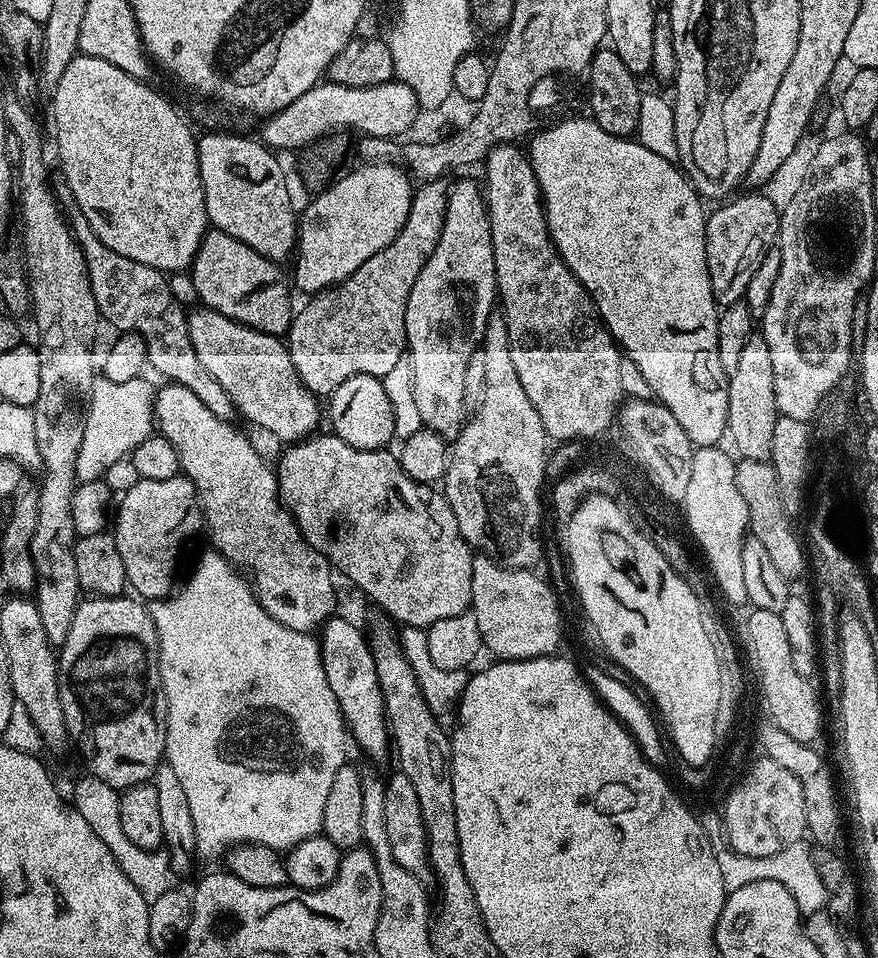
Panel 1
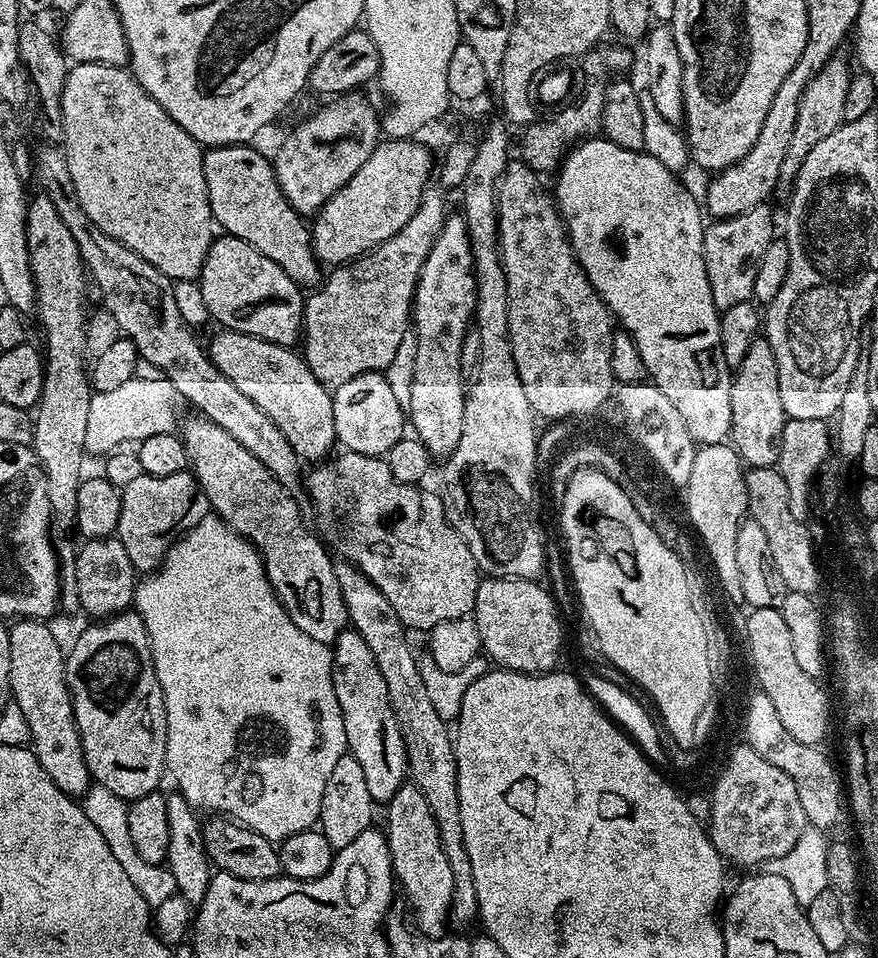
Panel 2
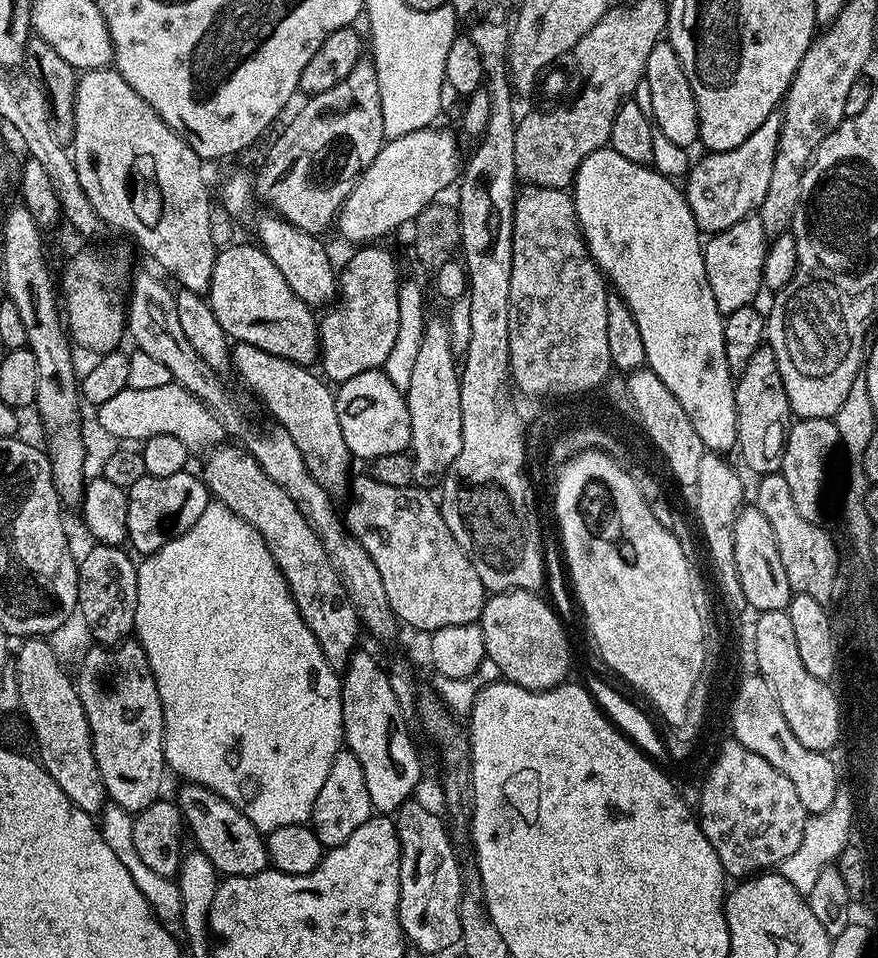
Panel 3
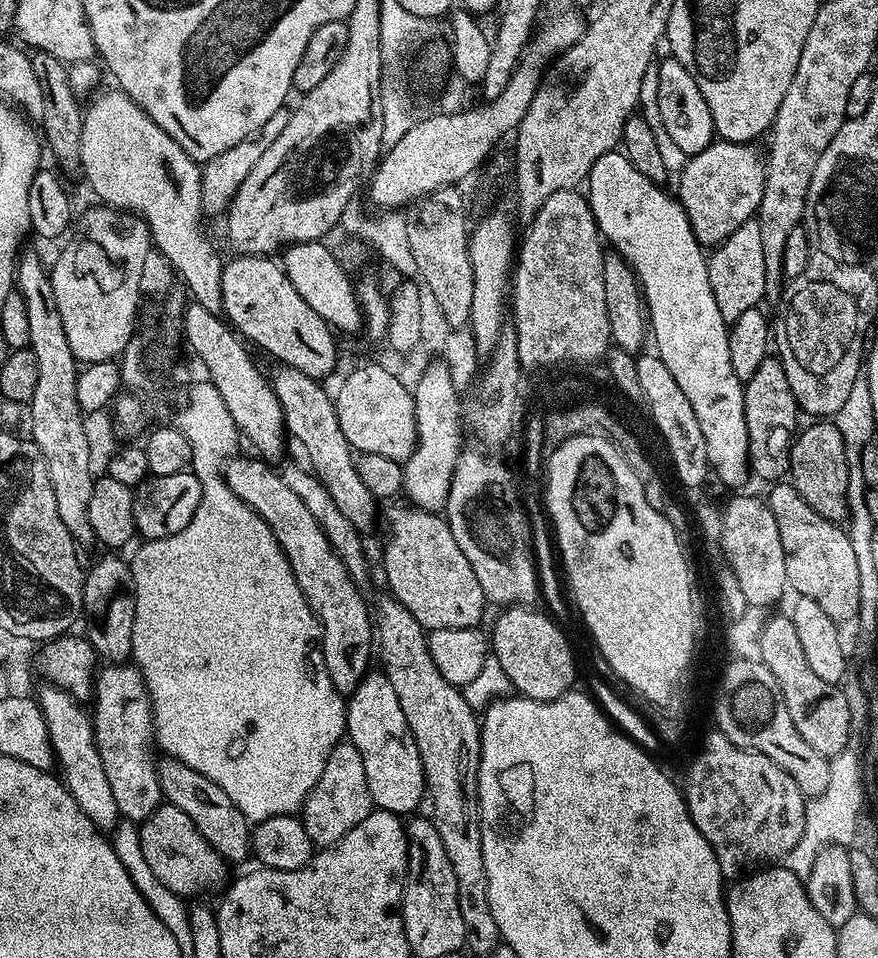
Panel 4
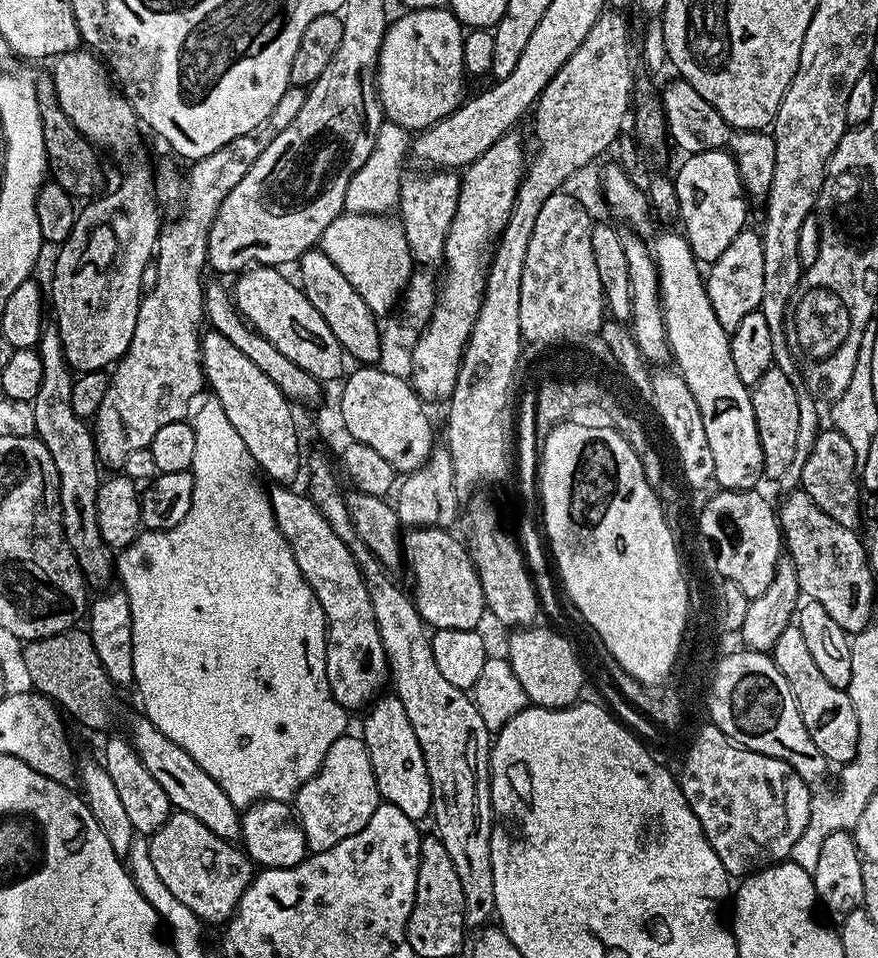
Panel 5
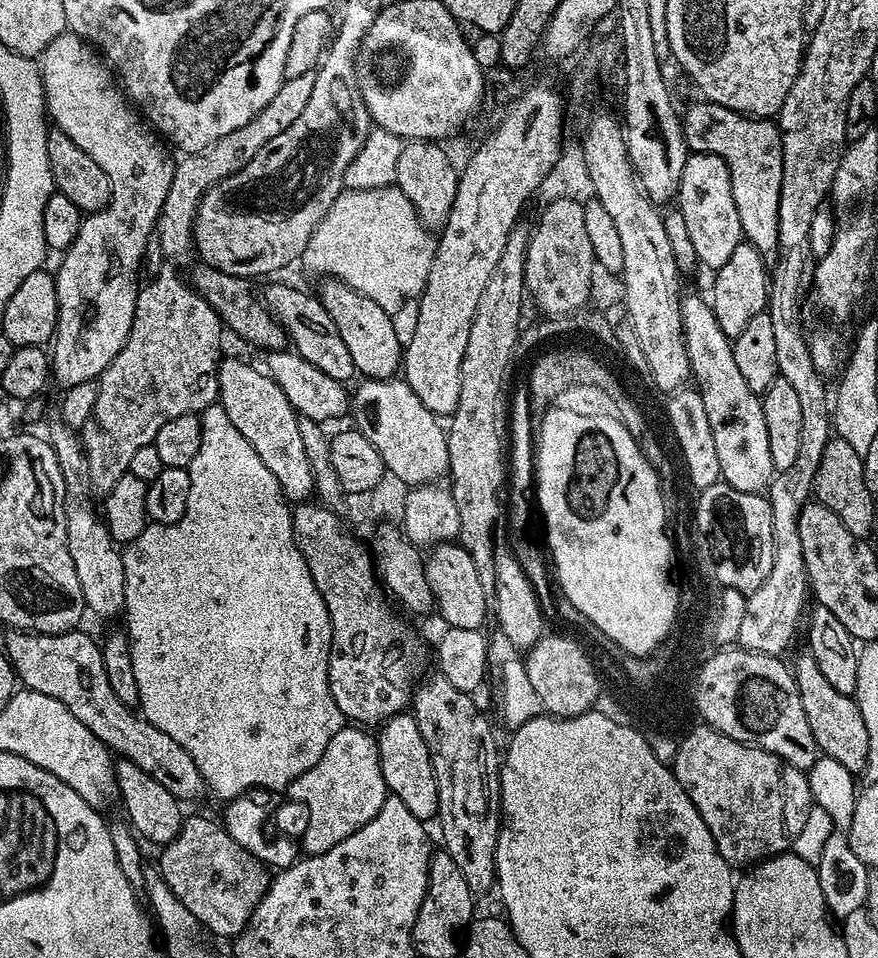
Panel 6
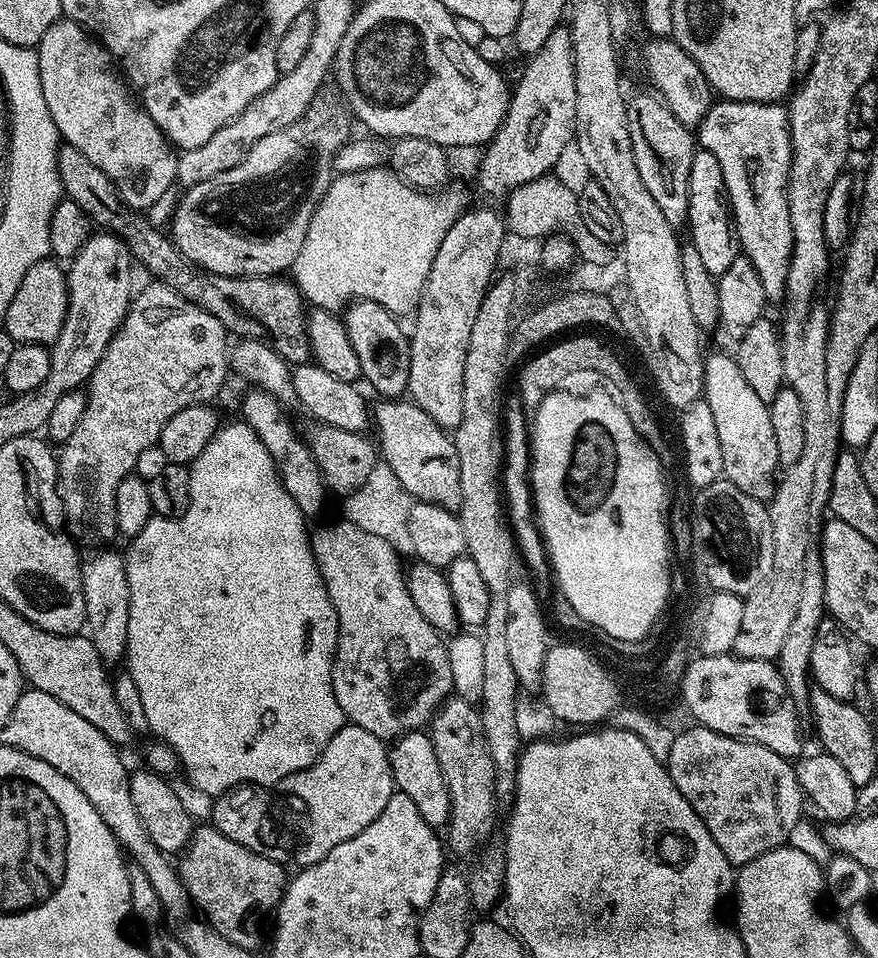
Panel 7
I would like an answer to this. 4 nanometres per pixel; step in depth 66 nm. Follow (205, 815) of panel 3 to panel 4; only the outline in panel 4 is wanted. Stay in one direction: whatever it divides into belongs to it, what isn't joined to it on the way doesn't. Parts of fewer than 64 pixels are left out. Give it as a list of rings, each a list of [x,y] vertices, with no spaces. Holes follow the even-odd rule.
[[[171,758],[161,759],[156,765],[156,773],[161,797],[167,803],[178,806],[178,810],[182,810],[182,814],[186,814],[186,818],[194,822],[198,834],[206,838],[208,845],[222,859],[235,862],[250,856],[253,851],[250,821],[244,817],[242,810],[234,806],[234,802],[230,802],[230,794],[226,794],[226,790],[222,790],[218,782],[210,782],[206,774],[198,774],[198,770],[190,770],[186,762]]]

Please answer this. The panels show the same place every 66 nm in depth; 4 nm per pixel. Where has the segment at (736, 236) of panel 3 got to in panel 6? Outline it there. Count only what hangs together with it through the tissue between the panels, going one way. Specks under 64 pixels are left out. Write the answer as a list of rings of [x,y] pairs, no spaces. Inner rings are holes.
[[[741,242],[733,251],[729,260],[721,268],[715,269],[712,280],[712,296],[710,303],[712,313],[729,341],[736,340],[746,325],[757,315],[762,314],[768,306],[768,286],[770,283],[770,268],[758,254],[753,244]]]

